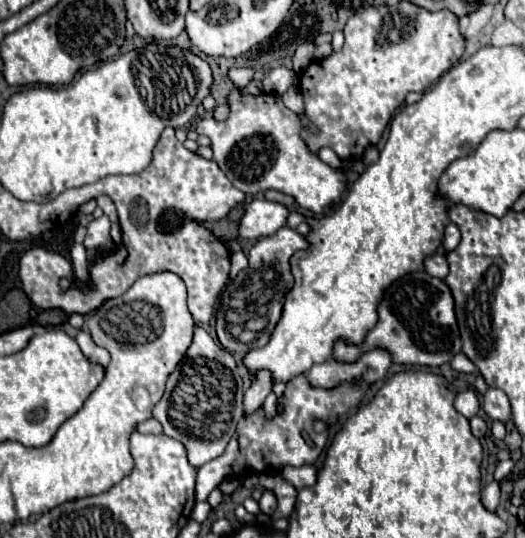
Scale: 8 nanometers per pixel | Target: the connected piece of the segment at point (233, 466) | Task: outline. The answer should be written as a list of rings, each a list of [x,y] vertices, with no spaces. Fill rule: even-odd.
[[[298,375],[286,385],[284,391],[284,415],[274,417],[272,421],[264,421],[262,409],[258,409],[252,417],[246,417],[238,423],[238,429],[224,451],[218,459],[208,461],[198,469],[198,481],[196,481],[196,499],[202,501],[208,497],[208,493],[218,487],[228,477],[240,477],[244,471],[278,471],[282,465],[292,465],[292,467],[302,467],[302,465],[312,465],[318,455],[322,453],[326,445],[326,433],[320,433],[324,441],[312,441],[304,443],[304,433],[308,437],[318,437],[314,433],[314,417],[322,417],[328,421],[334,421],[340,413],[348,413],[352,407],[356,407],[364,395],[366,387],[354,389],[350,385],[340,385],[338,389],[326,391],[326,389],[314,389],[308,385],[304,375]]]

